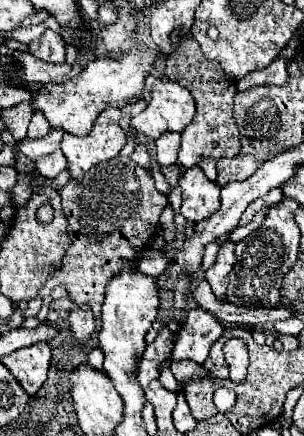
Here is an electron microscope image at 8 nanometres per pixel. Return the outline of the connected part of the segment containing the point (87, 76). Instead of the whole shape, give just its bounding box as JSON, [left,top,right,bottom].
[32,50,162,136]

